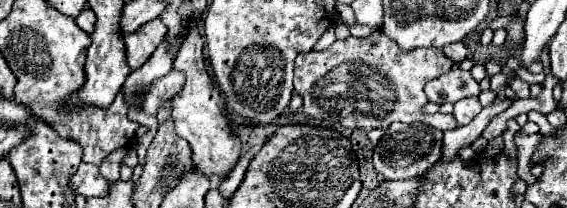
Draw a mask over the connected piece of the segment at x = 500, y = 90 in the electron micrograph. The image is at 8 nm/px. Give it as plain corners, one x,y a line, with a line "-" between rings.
498,73
492,77
490,77
490,88
497,95
504,95
505,97
512,99
515,97
515,93
511,90
511,88
507,88
505,86
507,76
503,75
503,73

